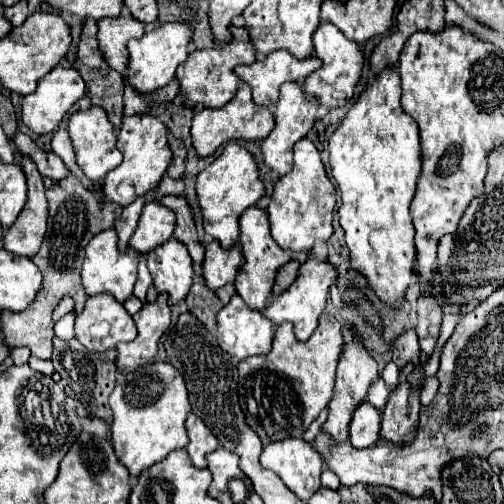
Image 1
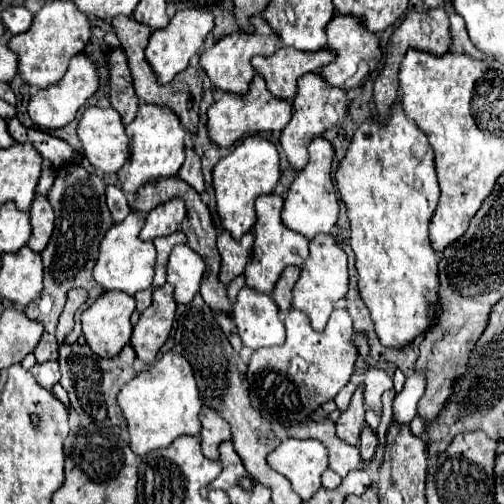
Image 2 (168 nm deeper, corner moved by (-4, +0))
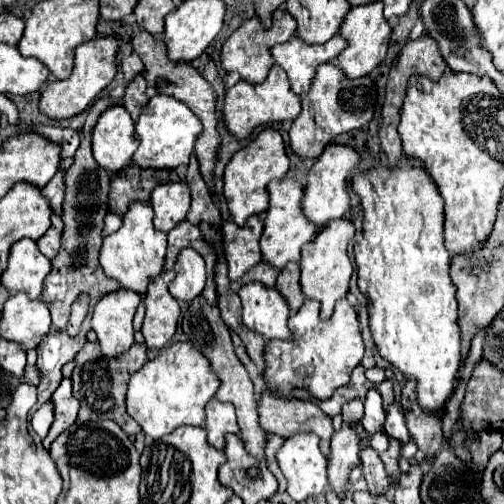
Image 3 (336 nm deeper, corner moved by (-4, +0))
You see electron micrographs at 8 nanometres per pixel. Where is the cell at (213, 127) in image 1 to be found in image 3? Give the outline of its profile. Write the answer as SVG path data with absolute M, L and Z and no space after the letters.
M274 65L270 69L270 75L264 83L248 83L240 81L226 93L224 101L224 117L230 133L238 139L246 139L252 135L256 127L268 125L268 123L280 123L280 121L292 121L300 113L300 97L294 95L290 89L290 81L282 67Z

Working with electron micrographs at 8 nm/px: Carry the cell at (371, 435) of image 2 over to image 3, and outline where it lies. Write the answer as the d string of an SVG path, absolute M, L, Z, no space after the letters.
M364 447L360 451L360 457L362 457L362 471L368 481L370 495L384 495L390 485L390 477L386 473L384 463L380 461L378 453L372 447Z

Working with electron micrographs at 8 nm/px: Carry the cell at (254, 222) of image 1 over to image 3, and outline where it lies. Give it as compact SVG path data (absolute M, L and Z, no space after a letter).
M278 179L270 181L268 193L270 193L270 207L264 215L264 233L260 239L262 247L262 257L270 265L282 269L290 261L300 261L300 249L304 243L308 243L316 233L318 227L304 215L302 211L302 197L304 197L304 183L296 179Z

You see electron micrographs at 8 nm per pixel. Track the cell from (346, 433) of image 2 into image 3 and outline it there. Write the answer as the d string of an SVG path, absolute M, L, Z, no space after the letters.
M344 423L340 431L334 433L330 455L328 455L328 483L334 493L342 499L350 471L360 465L360 437L356 435L354 427Z

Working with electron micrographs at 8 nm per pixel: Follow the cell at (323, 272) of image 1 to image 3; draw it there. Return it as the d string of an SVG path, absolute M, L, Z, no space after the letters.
M332 219L326 227L322 227L318 231L318 235L308 241L302 247L302 259L300 259L300 267L302 267L302 293L308 299L314 299L320 303L320 315L322 319L328 319L332 315L334 303L342 297L346 297L348 293L348 283L350 277L354 273L354 267L348 259L348 243L354 237L356 227L350 219Z

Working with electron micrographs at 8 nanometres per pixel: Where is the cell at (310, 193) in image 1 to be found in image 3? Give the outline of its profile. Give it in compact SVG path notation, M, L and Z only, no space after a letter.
M332 143L322 151L318 161L308 173L308 185L304 191L304 215L318 227L324 227L330 219L340 219L350 209L350 195L348 195L348 183L352 177L352 171L358 167L360 155L348 147L348 145L336 145Z

